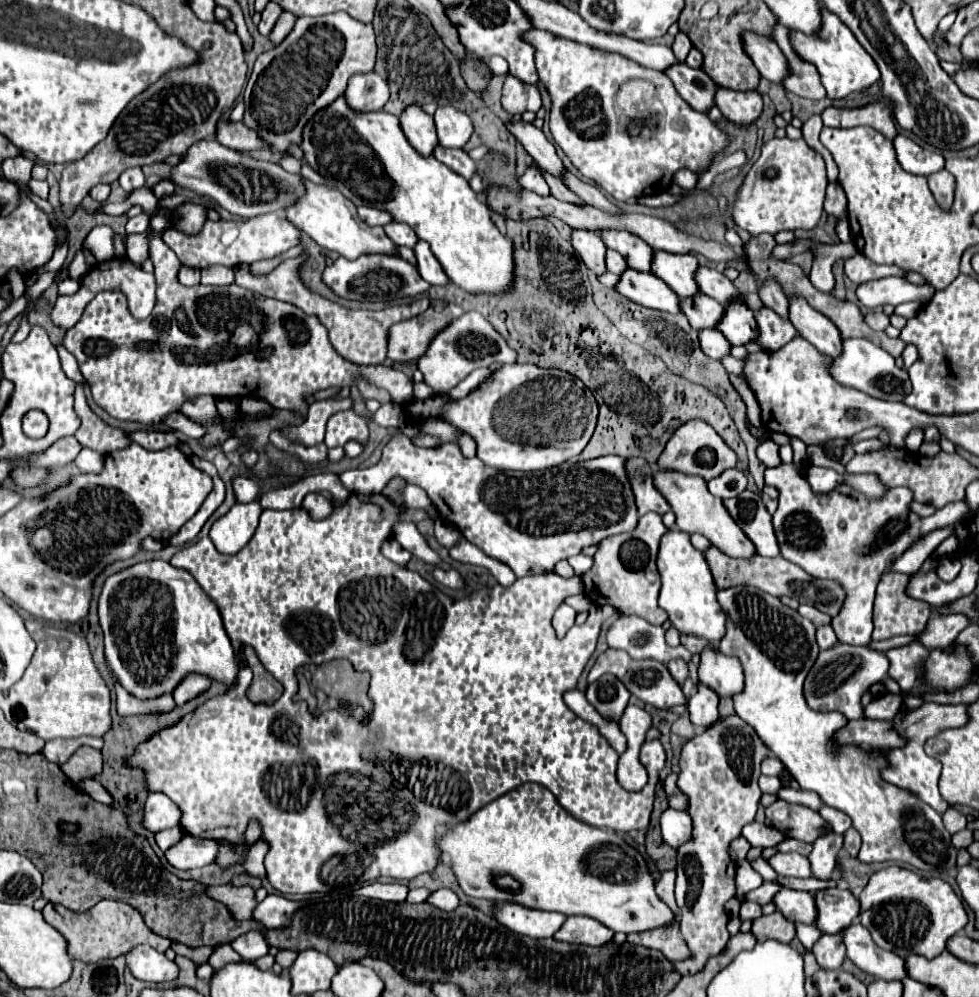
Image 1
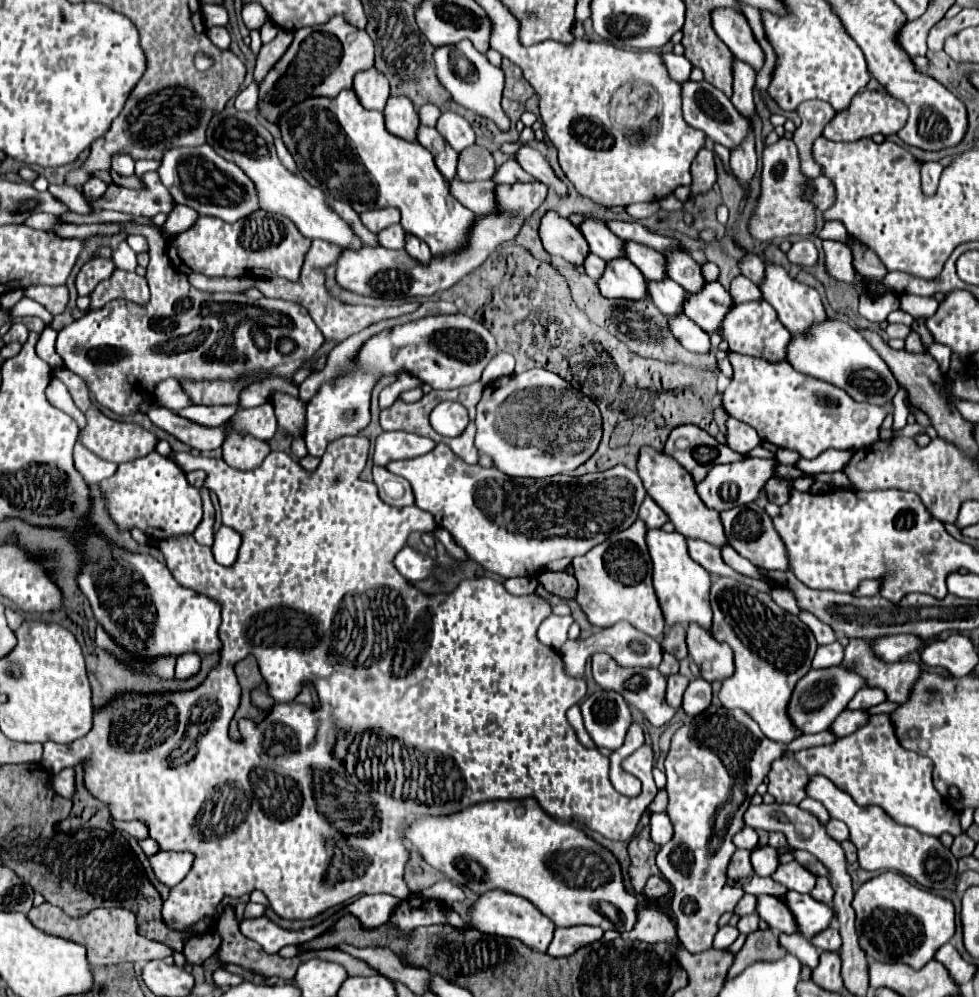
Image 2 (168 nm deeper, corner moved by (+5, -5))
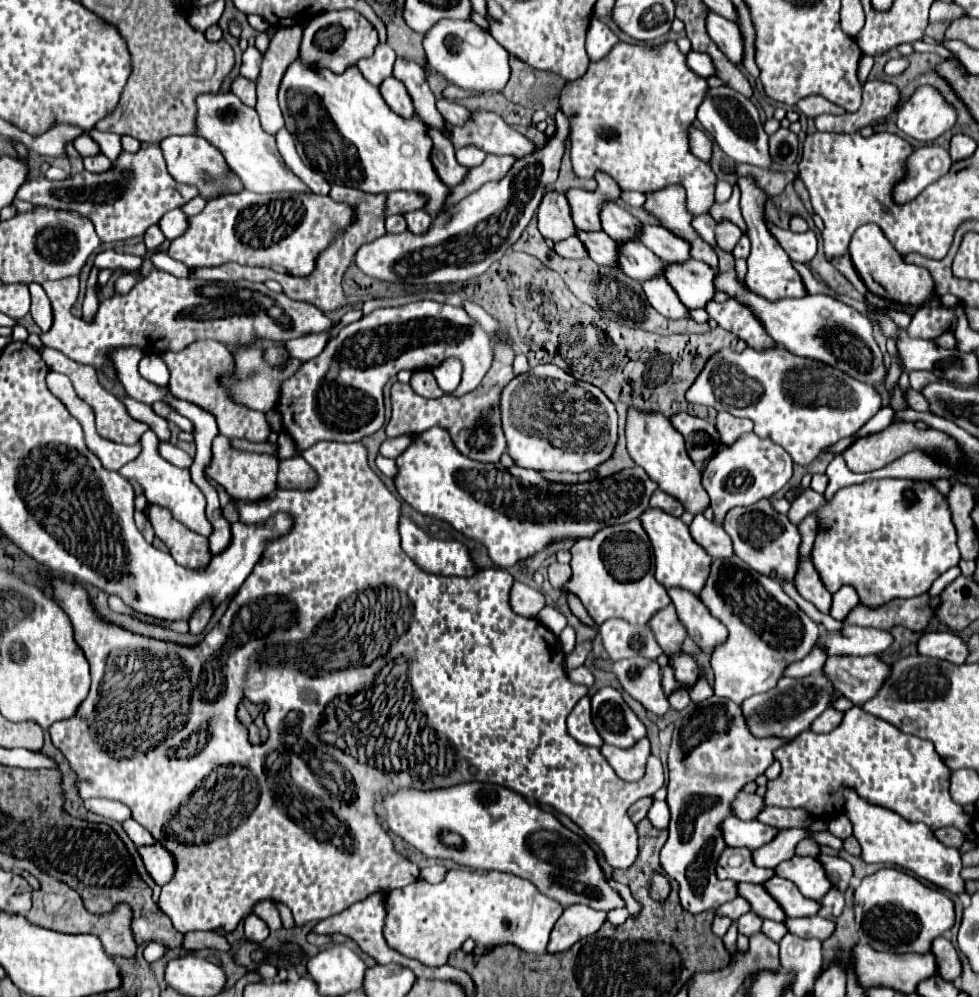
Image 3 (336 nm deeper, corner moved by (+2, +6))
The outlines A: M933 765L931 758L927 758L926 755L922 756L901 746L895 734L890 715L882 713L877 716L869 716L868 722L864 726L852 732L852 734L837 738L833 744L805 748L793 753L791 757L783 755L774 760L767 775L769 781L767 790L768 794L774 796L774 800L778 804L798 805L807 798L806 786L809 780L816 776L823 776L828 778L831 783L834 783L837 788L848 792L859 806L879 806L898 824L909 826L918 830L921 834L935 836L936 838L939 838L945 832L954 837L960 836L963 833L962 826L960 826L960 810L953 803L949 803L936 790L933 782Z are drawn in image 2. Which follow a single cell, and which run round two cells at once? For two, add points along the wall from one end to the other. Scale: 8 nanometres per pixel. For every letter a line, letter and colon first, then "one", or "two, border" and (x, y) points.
A: one

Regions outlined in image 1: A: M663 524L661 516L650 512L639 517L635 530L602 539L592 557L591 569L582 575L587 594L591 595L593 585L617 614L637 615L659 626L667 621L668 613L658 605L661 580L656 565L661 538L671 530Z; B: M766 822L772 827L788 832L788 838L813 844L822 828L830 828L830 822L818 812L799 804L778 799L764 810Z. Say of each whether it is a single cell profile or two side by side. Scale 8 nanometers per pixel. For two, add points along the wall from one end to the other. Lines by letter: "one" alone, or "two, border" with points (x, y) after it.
A: one
B: one

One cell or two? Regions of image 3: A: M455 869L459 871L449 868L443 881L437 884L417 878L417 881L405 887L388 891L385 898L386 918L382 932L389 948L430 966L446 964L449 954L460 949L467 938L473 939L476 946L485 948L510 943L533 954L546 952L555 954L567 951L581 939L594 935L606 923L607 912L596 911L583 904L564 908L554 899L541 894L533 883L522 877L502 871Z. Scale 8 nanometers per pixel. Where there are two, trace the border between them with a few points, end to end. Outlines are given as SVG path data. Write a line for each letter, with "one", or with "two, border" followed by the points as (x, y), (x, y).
A: two, border (564, 908), (550, 930), (546, 946), (547, 951)

